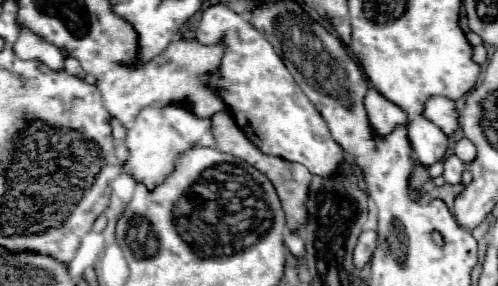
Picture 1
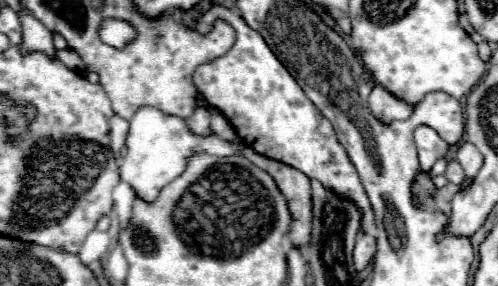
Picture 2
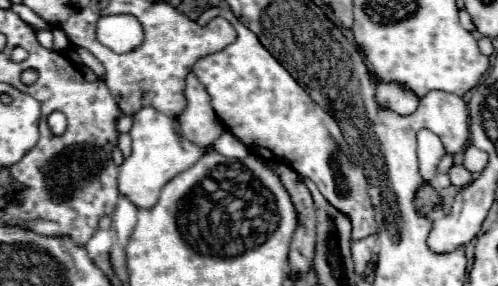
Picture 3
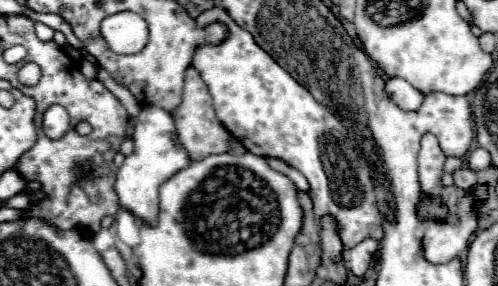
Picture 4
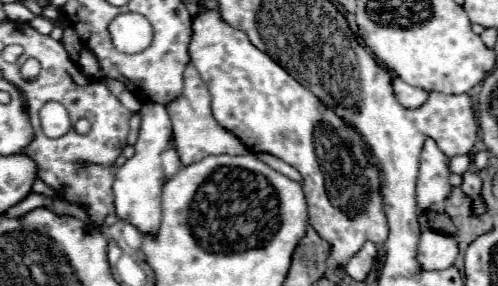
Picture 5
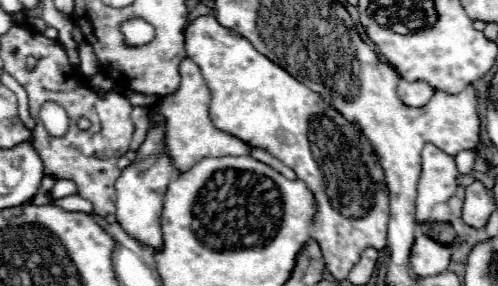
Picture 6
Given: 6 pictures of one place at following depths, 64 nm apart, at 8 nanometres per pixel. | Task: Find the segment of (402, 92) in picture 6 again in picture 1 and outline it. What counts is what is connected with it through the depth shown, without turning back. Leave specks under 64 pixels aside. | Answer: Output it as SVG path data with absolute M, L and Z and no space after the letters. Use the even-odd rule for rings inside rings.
M376 88L368 90L364 104L366 104L370 124L380 136L390 134L394 130L394 126L404 124L408 120L408 116L404 116L404 110L396 108L396 104L392 104L390 100L384 100L384 96L380 96L380 92L376 92Z

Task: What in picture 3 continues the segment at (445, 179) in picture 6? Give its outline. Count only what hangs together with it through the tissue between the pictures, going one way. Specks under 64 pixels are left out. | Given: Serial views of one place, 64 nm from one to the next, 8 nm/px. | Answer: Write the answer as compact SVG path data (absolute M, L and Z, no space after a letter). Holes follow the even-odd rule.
M422 130L418 134L418 162L420 162L420 176L426 184L430 184L438 172L438 164L444 156L444 146L436 134L430 130Z

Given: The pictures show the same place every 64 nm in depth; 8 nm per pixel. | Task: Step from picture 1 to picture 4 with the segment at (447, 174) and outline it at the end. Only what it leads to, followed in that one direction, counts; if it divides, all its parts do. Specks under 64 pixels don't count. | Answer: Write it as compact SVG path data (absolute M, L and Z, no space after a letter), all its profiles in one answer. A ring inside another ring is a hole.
M460 168L460 170L456 170L454 174L454 184L458 186L458 188L462 188L462 190L472 190L476 184L478 184L478 176L476 176L476 172L474 170L470 170L470 168Z

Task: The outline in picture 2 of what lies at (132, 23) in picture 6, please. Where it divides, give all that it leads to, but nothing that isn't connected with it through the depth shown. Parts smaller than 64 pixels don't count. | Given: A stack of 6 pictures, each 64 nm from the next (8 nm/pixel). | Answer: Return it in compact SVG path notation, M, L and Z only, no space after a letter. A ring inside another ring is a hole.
M110 18L100 24L98 34L104 44L114 46L114 48L124 48L126 44L130 44L136 38L136 28L126 20Z

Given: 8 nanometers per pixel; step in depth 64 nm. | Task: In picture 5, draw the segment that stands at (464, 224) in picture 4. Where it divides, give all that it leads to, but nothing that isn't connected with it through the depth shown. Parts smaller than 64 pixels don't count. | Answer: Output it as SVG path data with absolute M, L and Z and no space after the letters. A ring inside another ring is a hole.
M424 230L418 244L418 264L424 270L444 270L454 264L458 256L456 238L436 234L434 230Z

